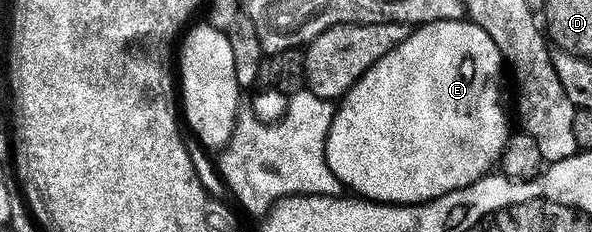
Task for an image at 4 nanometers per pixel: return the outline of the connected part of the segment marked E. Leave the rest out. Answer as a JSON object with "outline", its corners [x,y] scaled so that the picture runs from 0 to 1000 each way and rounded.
{"outline":[[[792,82],[730,99],[701,121],[686,177],[676,185],[676,203],[649,237],[649,254],[642,254],[635,289],[623,297],[578,422],[564,491],[564,526],[551,621],[554,720],[593,836],[620,866],[635,866],[640,884],[716,884],[721,866],[733,866],[738,849],[767,832],[774,815],[789,815],[806,780],[816,780],[836,741],[865,573],[865,552],[861,556],[860,530],[855,526],[855,470],[848,457],[848,289],[851,297],[845,203],[833,181],[823,134]]]}

